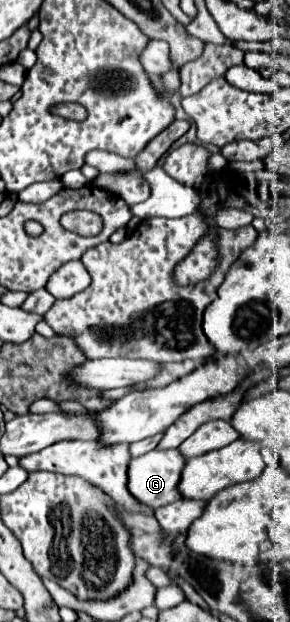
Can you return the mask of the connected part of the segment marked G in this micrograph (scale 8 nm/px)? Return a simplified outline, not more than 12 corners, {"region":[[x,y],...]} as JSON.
{"region":[[177,450],[131,458],[127,488],[153,510],[181,498]]}

